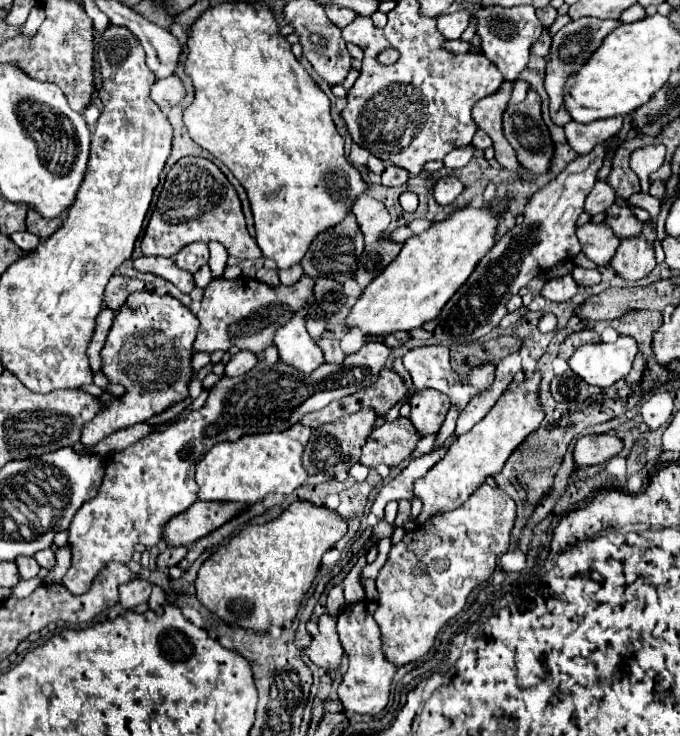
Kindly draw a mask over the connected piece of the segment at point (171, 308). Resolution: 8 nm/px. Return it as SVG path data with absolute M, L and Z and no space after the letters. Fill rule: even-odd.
M134 292L128 296L126 304L118 310L106 346L102 348L102 372L108 376L110 384L122 384L126 396L112 400L96 420L90 420L84 426L80 442L92 448L116 430L146 422L174 402L184 400L188 396L188 382L192 380L190 358L196 332L198 320L180 300L154 292Z

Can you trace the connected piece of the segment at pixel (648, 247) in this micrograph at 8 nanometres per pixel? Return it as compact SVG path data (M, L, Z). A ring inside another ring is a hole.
M644 224L644 232L636 240L622 240L616 258L610 262L614 274L630 282L648 276L656 266L654 240L656 232L650 224Z

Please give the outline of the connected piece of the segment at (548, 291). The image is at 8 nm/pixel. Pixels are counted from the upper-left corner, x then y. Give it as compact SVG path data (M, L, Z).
M570 274L560 276L560 278L552 278L542 288L542 296L546 300L552 300L552 302L568 302L576 294L578 294L578 284L574 282L574 278Z

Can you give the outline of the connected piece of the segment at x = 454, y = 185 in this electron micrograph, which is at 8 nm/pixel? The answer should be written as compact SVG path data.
M444 176L444 178L440 178L438 182L436 182L436 186L434 186L434 198L436 198L436 202L440 204L440 206L448 206L448 204L452 204L456 198L458 198L458 194L464 190L464 184L458 180L458 178L454 178L454 176Z

